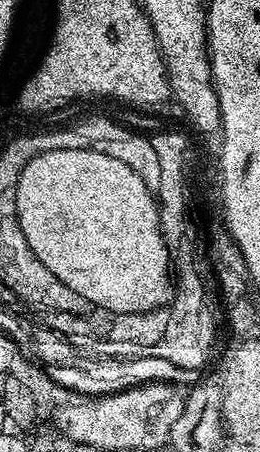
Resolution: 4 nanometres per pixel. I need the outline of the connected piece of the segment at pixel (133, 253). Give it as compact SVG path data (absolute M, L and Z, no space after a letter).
M70 145L47 153L39 153L27 161L19 173L17 216L31 245L31 253L79 297L87 297L94 308L111 313L139 313L164 308L171 299L171 264L168 247L161 235L160 213L154 192L143 185L143 177L123 161Z

